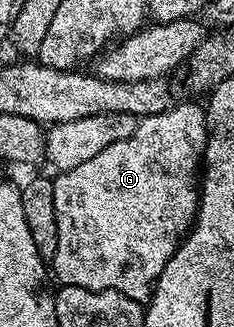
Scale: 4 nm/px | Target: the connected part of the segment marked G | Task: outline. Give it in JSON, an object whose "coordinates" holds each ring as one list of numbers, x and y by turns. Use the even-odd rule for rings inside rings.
{"coordinates":[[173,104,171,109,162,111,158,115,141,117,134,127,134,135,130,139,118,139,118,143,110,143,94,159,86,159,86,163,78,163,78,167,63,170,53,180,54,187,54,211,58,219,58,251,54,251,50,262,50,269,56,272,57,282,60,285,73,285,74,287,86,287,90,291,106,291,113,289,130,299,141,303,147,303,152,298,152,289,156,281,162,275,166,263,174,255,174,251,180,246,181,240,188,236,193,225,196,224,196,210,200,208,200,182,204,148,208,142,208,118,205,110,196,105]]}

